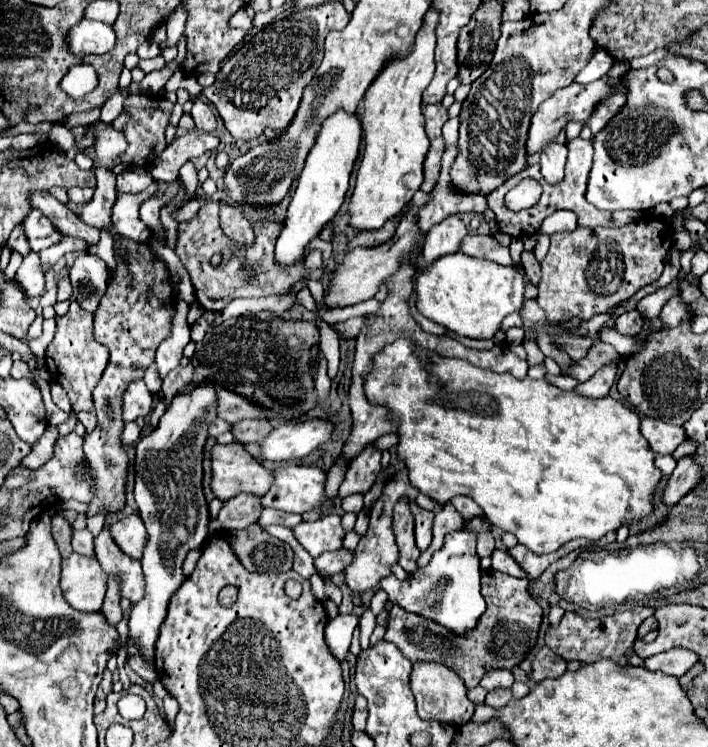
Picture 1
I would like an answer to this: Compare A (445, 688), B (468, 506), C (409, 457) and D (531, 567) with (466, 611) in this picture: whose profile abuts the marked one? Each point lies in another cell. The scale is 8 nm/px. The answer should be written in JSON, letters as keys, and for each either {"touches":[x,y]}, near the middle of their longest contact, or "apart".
{"A":"apart","B":{"touches":[474,519]},"C":{"touches":[487,521]},"D":"apart"}

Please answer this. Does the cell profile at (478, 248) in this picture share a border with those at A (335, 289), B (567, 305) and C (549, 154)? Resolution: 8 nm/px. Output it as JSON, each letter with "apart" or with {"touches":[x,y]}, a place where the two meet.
{"A":"apart","B":"apart","C":"apart"}

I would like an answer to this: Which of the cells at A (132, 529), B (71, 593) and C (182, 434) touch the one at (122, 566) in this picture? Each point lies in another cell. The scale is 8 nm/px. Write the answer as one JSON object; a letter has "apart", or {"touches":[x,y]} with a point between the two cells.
{"A":{"touches":[119,547]},"B":{"touches":[101,568]},"C":{"touches":[144,582]}}

